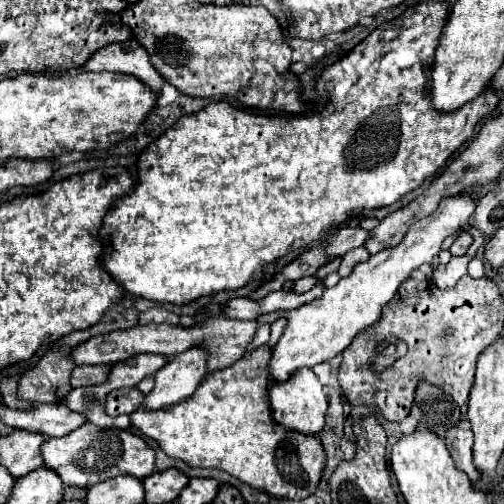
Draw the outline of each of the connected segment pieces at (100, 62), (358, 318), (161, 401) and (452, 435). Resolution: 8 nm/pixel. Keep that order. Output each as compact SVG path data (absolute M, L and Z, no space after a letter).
M137 40L115 42L107 44L105 48L97 50L83 66L81 72L125 72L137 76L141 82L149 84L153 92L161 92L163 78L151 66L149 54Z
M471 194L443 198L439 208L431 216L415 222L397 246L373 254L367 262L359 262L347 278L341 278L333 288L325 288L321 298L315 298L301 308L287 310L285 316L289 324L273 348L273 358L269 364L273 380L283 382L299 368L313 368L315 364L341 354L359 332L375 326L383 316L383 308L389 304L391 296L395 296L399 284L403 284L415 268L429 264L439 254L445 238L459 236L463 230L471 230L469 216L475 212L475 204L477 198Z
M193 346L183 354L173 356L157 374L155 386L145 396L145 408L165 408L189 398L207 374L207 350Z
M455 426L447 432L445 436L445 444L447 444L447 450L455 462L455 466L465 472L469 476L469 480L475 484L481 480L481 472L477 470L477 466L473 464L471 460L471 446L473 446L473 432L467 428L461 428L461 426Z

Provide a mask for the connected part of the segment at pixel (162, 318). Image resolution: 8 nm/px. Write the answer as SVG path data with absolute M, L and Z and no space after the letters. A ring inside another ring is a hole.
M151 308L147 312L140 313L138 324L145 325L149 323L155 324L179 324L179 314L175 312L169 312L165 308ZM177 320L177 322L175 322Z

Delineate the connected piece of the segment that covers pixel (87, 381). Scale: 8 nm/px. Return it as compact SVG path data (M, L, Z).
M75 366L73 374L71 374L71 386L91 386L91 384L99 384L107 378L109 366Z

